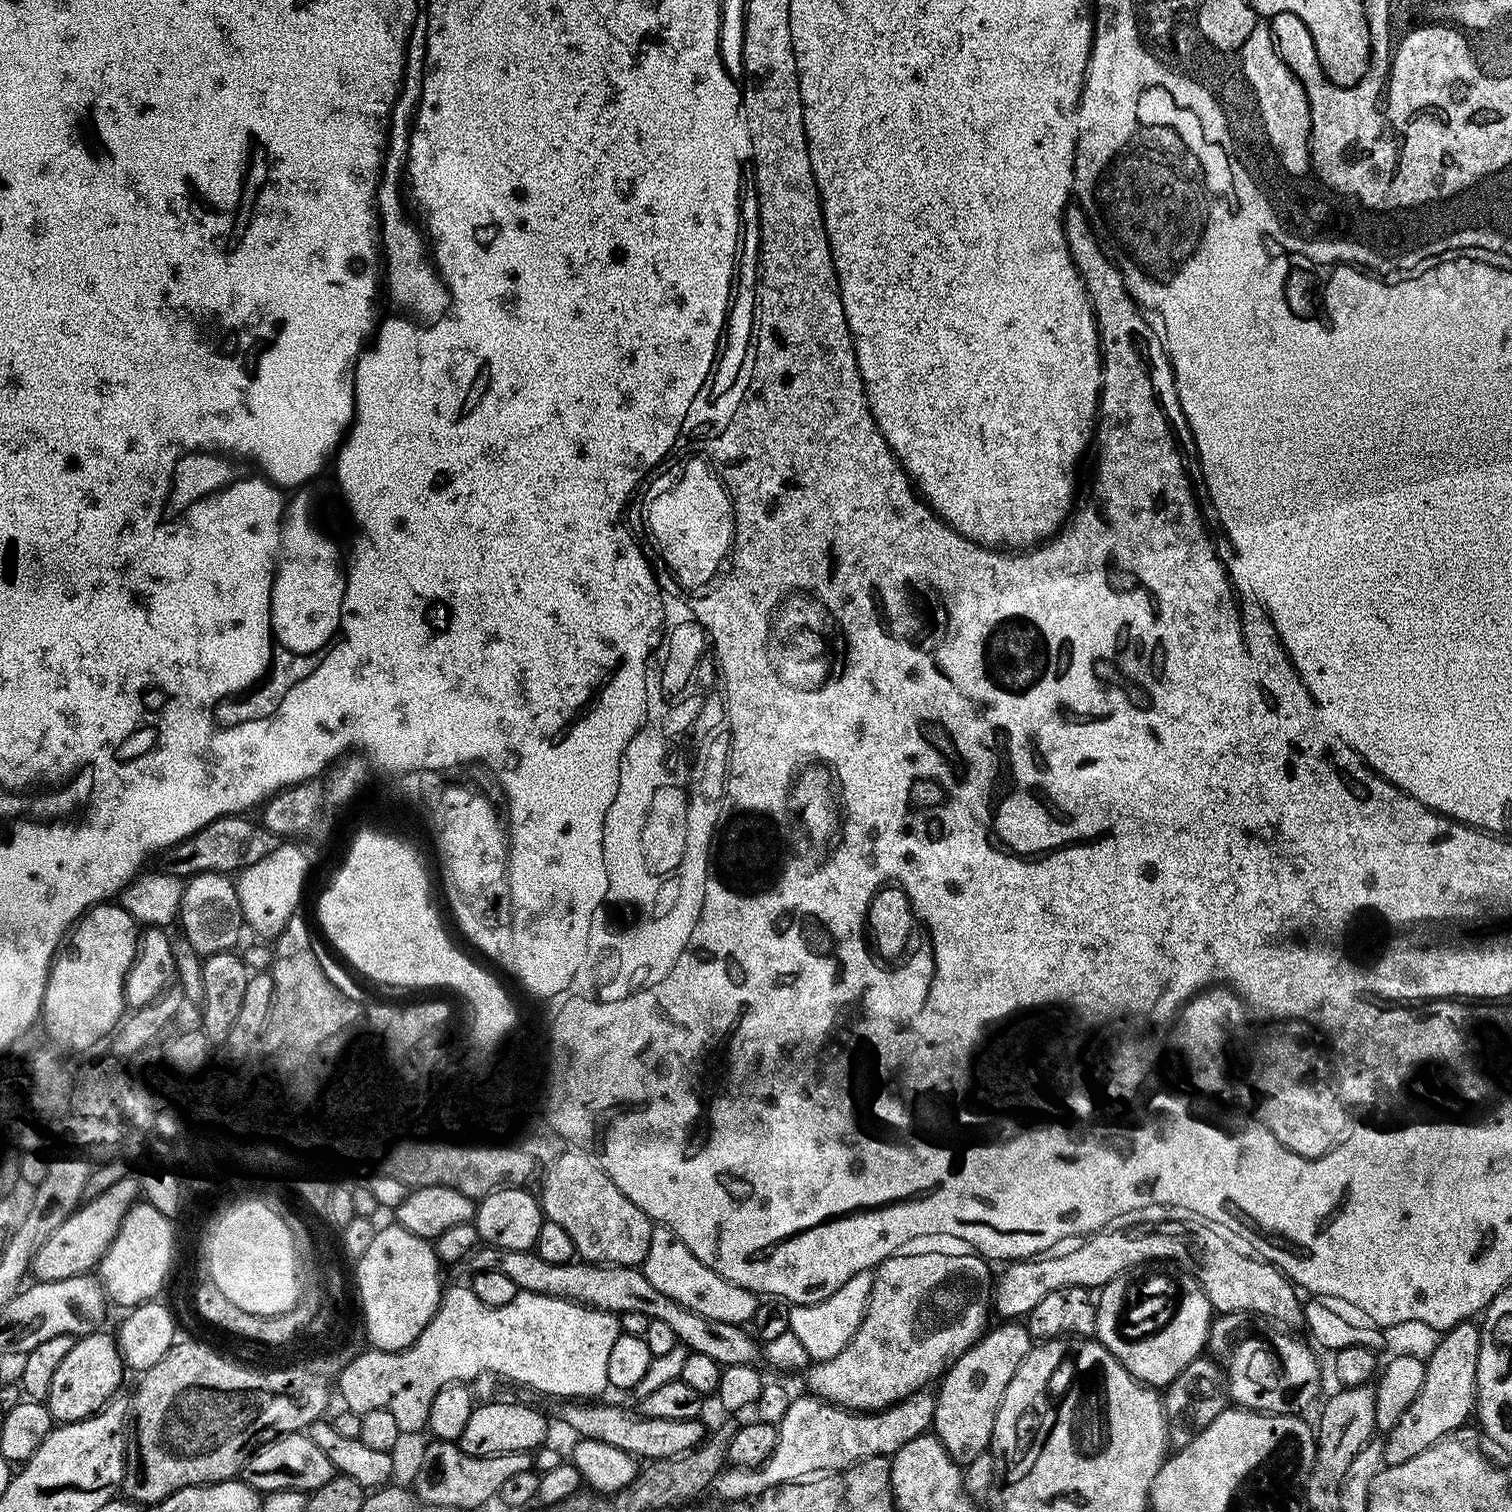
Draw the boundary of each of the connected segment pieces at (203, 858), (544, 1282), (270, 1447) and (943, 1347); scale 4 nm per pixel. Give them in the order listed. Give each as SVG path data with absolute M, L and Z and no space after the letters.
M244 814L220 816L190 838L183 840L181 844L176 844L167 851L167 871L181 878L198 876L201 872L236 874L254 866L254 862L262 862L266 851L266 845L264 845L266 829L263 823L256 821L255 824L254 821L247 820L248 818Z
M487 1246L472 1253L471 1264L473 1273L497 1270L506 1274L506 1278L511 1278L514 1286L521 1292L546 1294L613 1314L621 1312L646 1314L649 1320L666 1322L673 1328L677 1341L688 1352L706 1354L724 1368L739 1364L756 1366L761 1363L759 1361L762 1360L761 1345L741 1325L710 1320L670 1298L666 1298L660 1290L650 1286L650 1282L639 1267L627 1268L621 1264L590 1264L587 1262L550 1264L543 1261L534 1250L504 1252L500 1248Z
M286 1432L274 1440L269 1440L267 1444L261 1444L242 1466L239 1479L260 1494L282 1490L311 1494L326 1486L335 1475L335 1466L330 1458L326 1458L326 1454L322 1454L322 1450L318 1450L311 1435L304 1432Z
M907 1252L889 1256L887 1260L884 1260L875 1269L864 1321L860 1324L860 1329L854 1334L852 1341L834 1358L813 1363L807 1369L807 1391L811 1395L818 1396L822 1400L827 1400L830 1404L836 1404L839 1408L846 1408L853 1412L878 1412L882 1408L889 1408L892 1404L897 1404L899 1400L904 1400L907 1396L913 1396L915 1392L927 1389L929 1387L928 1383L931 1380L933 1382L939 1381L944 1373L948 1371L950 1365L963 1352L970 1350L970 1346L977 1344L980 1337L984 1335L986 1329L989 1327L988 1312L990 1316L990 1305L994 1300L992 1276L988 1274L989 1261L978 1254L972 1254L973 1256L958 1256L950 1252Z

